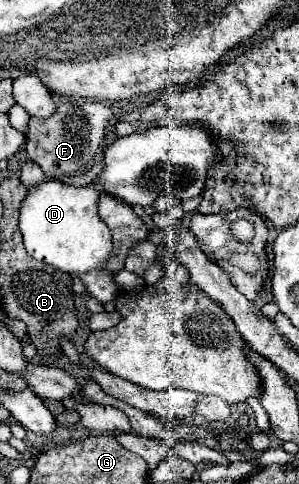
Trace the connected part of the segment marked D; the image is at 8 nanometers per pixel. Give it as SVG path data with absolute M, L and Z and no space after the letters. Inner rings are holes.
M45 180L37 184L37 188L25 196L19 214L19 230L23 234L27 252L35 260L71 276L105 270L105 264L113 252L113 244L109 228L97 214L97 202L99 196L95 190L91 190L91 186L73 188L57 180Z

